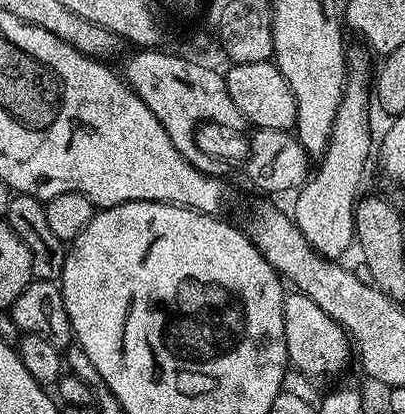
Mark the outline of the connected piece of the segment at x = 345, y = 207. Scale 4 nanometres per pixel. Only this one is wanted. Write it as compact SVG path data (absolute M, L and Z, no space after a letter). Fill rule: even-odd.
M356 49L347 54L346 65L351 72L347 74L346 84L342 101L338 103L338 115L334 115L334 127L330 131L330 143L324 156L319 162L320 171L315 175L309 176L308 180L300 186L295 194L296 202L290 208L290 216L295 221L298 231L310 243L314 251L318 251L323 257L329 259L343 258L343 253L348 248L353 248L354 238L356 237L356 203L361 196L360 184L364 181L364 172L368 169L368 156L373 156L374 141L372 145L372 125L368 122L368 101L370 105L370 73L367 73L368 61L364 58L365 50Z

